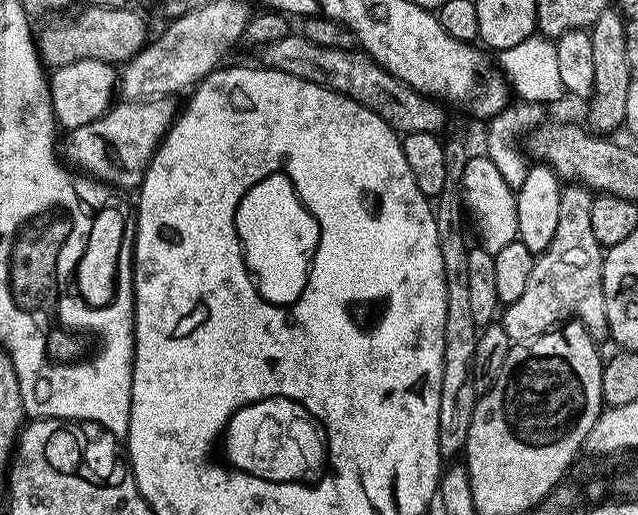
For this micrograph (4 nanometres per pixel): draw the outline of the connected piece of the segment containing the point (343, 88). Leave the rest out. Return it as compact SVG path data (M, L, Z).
M290 34L271 40L260 49L260 63L266 68L274 68L283 74L295 74L295 78L303 78L307 82L315 82L332 92L343 94L355 102L359 102L367 110L379 114L387 126L391 126L398 134L441 134L445 128L445 112L440 108L436 99L424 96L422 92L416 92L411 86L407 86L399 78L395 78L379 62L367 55L364 50L352 48L351 50L331 50L327 46L315 46L306 36L300 34Z

